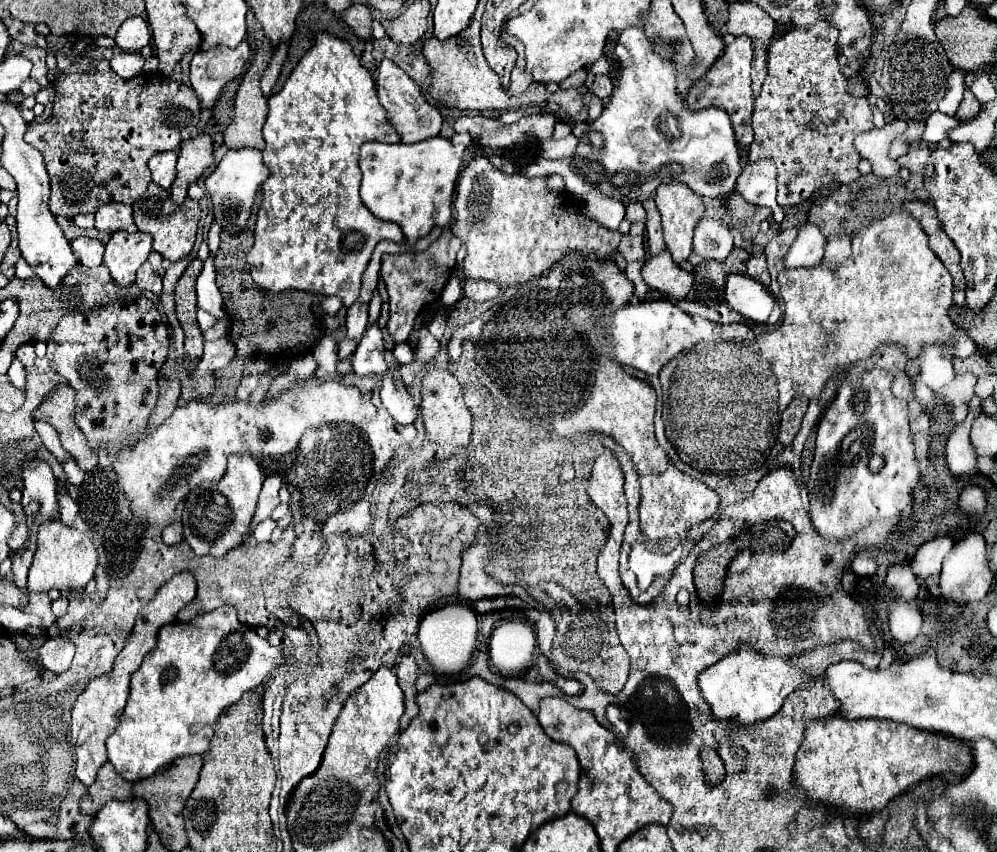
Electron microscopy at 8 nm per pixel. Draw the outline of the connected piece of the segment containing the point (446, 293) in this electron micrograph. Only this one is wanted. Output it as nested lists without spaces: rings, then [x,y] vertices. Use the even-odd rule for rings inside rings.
[[[453,275],[453,277],[449,279],[449,283],[445,285],[445,289],[443,289],[441,303],[447,305],[447,307],[451,307],[451,305],[455,305],[459,299],[461,299],[461,295],[459,295],[459,277]]]

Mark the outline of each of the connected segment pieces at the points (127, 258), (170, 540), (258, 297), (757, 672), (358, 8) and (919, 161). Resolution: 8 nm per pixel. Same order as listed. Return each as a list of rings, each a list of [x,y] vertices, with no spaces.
[[[117,231],[111,235],[109,243],[105,245],[103,263],[109,267],[115,283],[123,287],[135,283],[135,273],[149,257],[151,243],[153,243],[153,237],[141,231],[137,233]]]
[[[181,520],[172,521],[162,532],[162,540],[168,546],[183,540],[183,524]]]
[[[251,211],[249,223],[245,231],[239,235],[221,233],[221,247],[215,257],[217,269],[217,287],[221,289],[227,317],[231,321],[229,337],[237,347],[235,359],[247,359],[257,353],[305,353],[317,343],[323,333],[321,321],[313,315],[313,293],[309,291],[283,291],[273,293],[261,289],[251,279],[251,269],[247,265],[247,251],[253,245],[253,229],[255,229],[255,211]]]
[[[741,645],[741,649],[725,655],[699,675],[701,695],[711,705],[713,715],[723,721],[733,719],[733,723],[741,725],[769,719],[781,709],[787,695],[797,689],[811,689],[813,685],[815,679],[791,665],[789,657],[763,657],[751,645]]]
[[[361,3],[351,5],[351,7],[343,13],[343,19],[345,19],[345,23],[355,31],[355,35],[357,35],[359,39],[363,39],[363,41],[371,41],[371,39],[373,39],[373,29],[371,29],[373,17],[371,17],[371,11],[369,11],[365,5],[361,5]]]
[[[919,143],[919,147],[917,147],[917,149],[909,151],[909,153],[907,153],[907,155],[903,155],[903,157],[899,157],[899,165],[907,167],[911,173],[923,173],[925,163],[927,163],[927,159],[929,159],[929,155],[931,155],[929,147],[927,147],[927,145],[923,145],[923,143]]]

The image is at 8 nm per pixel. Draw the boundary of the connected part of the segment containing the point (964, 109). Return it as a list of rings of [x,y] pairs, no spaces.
[[[965,89],[965,97],[963,97],[961,105],[959,105],[959,111],[957,111],[955,119],[967,121],[967,119],[973,119],[979,111],[981,111],[981,103],[977,101],[977,97],[969,89]]]

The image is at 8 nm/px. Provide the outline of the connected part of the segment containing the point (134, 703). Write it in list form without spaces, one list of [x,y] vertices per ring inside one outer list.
[[[223,605],[211,613],[205,613],[205,615],[199,615],[195,617],[191,623],[169,623],[165,627],[159,629],[157,633],[157,647],[153,651],[149,651],[141,663],[141,667],[133,673],[131,677],[131,691],[129,691],[129,699],[127,699],[127,705],[125,705],[125,711],[117,723],[117,729],[107,737],[107,757],[109,757],[109,763],[115,767],[115,771],[125,777],[127,781],[139,781],[139,779],[145,779],[145,777],[151,777],[153,773],[157,773],[161,767],[173,763],[177,757],[185,757],[185,755],[205,755],[209,749],[211,749],[211,737],[213,737],[213,727],[219,719],[219,715],[231,707],[235,701],[241,699],[243,693],[247,691],[253,691],[255,687],[261,685],[261,681],[265,677],[269,677],[269,673],[279,665],[279,659],[285,657],[277,647],[269,645],[267,639],[259,637],[253,629],[249,629],[247,625],[243,625],[239,619],[237,619],[237,611],[235,607],[231,605]]]

